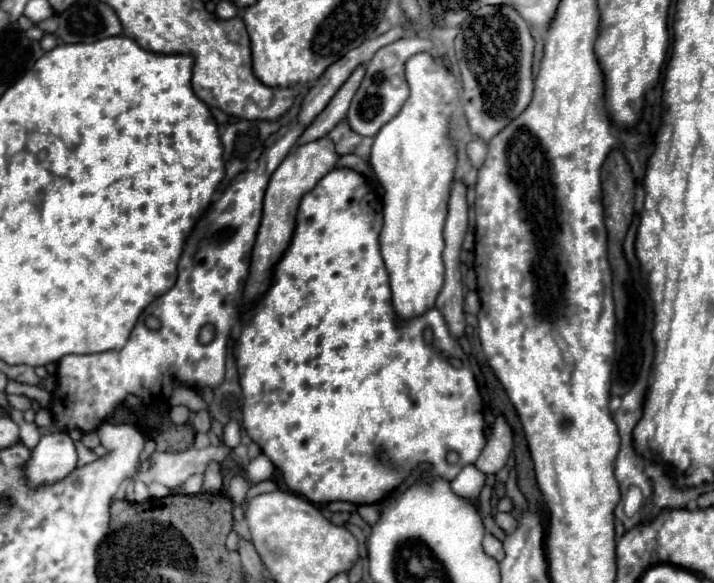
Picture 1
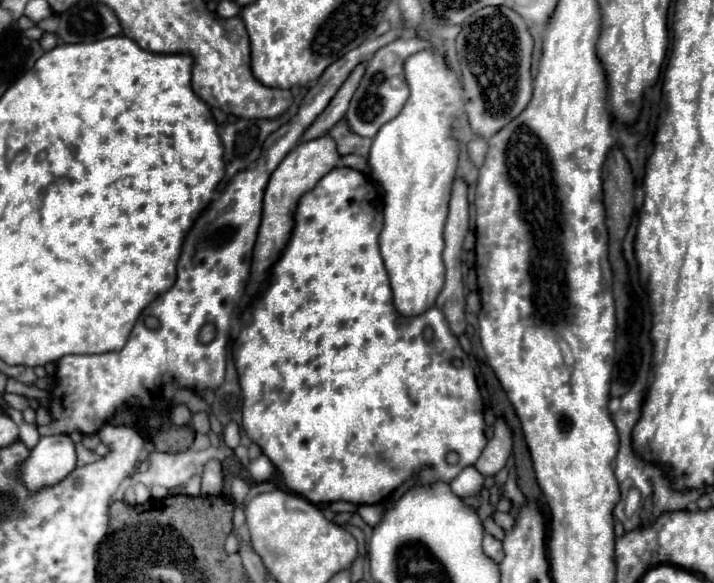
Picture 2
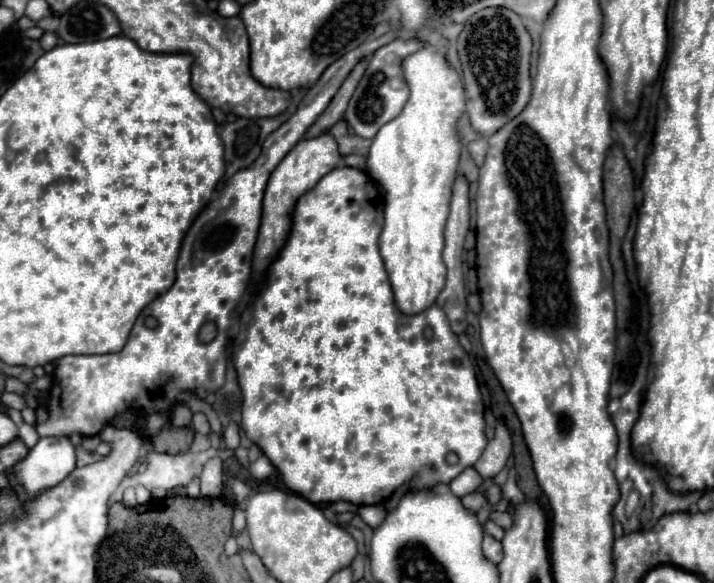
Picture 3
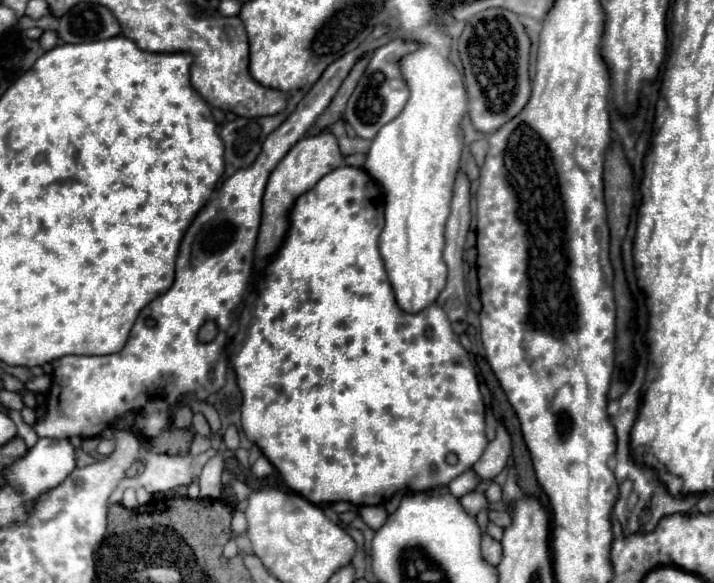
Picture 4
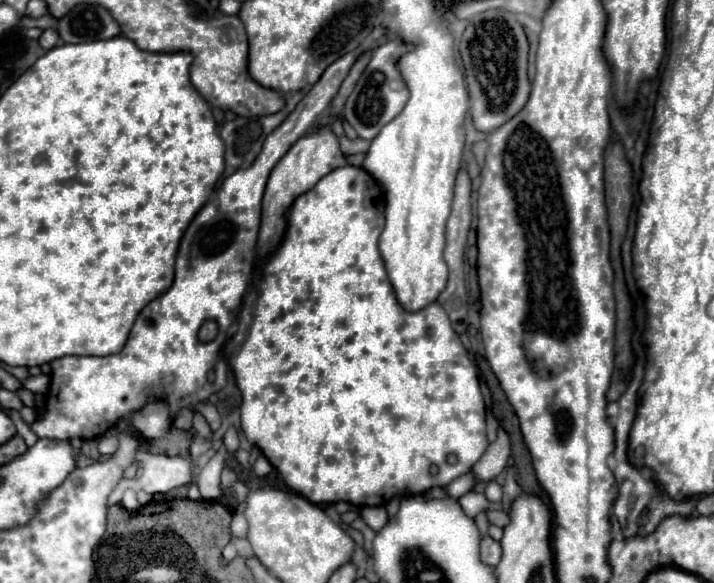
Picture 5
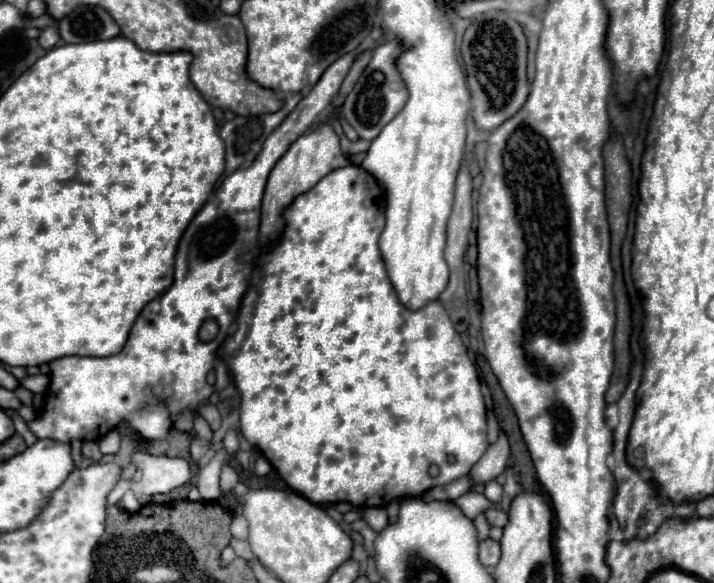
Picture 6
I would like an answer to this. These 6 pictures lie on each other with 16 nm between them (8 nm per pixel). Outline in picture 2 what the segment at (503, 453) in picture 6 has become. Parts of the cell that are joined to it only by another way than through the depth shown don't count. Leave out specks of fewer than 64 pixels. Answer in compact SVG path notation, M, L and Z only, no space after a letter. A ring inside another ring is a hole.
M498 418L496 428L494 428L494 438L488 440L488 444L486 444L482 456L476 460L474 468L484 478L496 476L504 468L510 452L512 452L512 434L510 434L506 422L502 418Z

